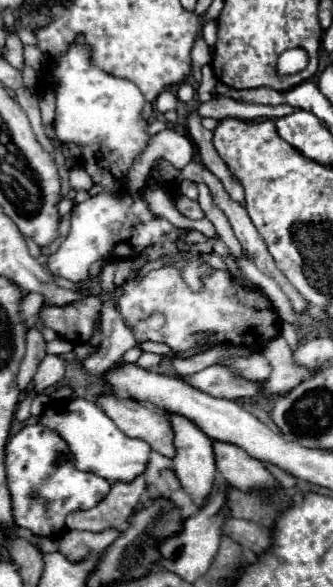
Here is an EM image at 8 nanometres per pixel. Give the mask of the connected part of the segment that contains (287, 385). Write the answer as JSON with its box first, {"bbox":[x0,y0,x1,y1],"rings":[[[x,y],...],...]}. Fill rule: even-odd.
{"bbox":[262,336,314,396],"rings":[[[282,336],[270,340],[264,346],[262,354],[270,360],[270,366],[272,366],[272,374],[264,382],[264,388],[262,388],[264,394],[274,394],[274,396],[286,394],[286,390],[292,390],[294,386],[298,386],[298,382],[302,382],[314,374],[312,370],[294,366],[292,350],[288,348],[288,344]]]}

